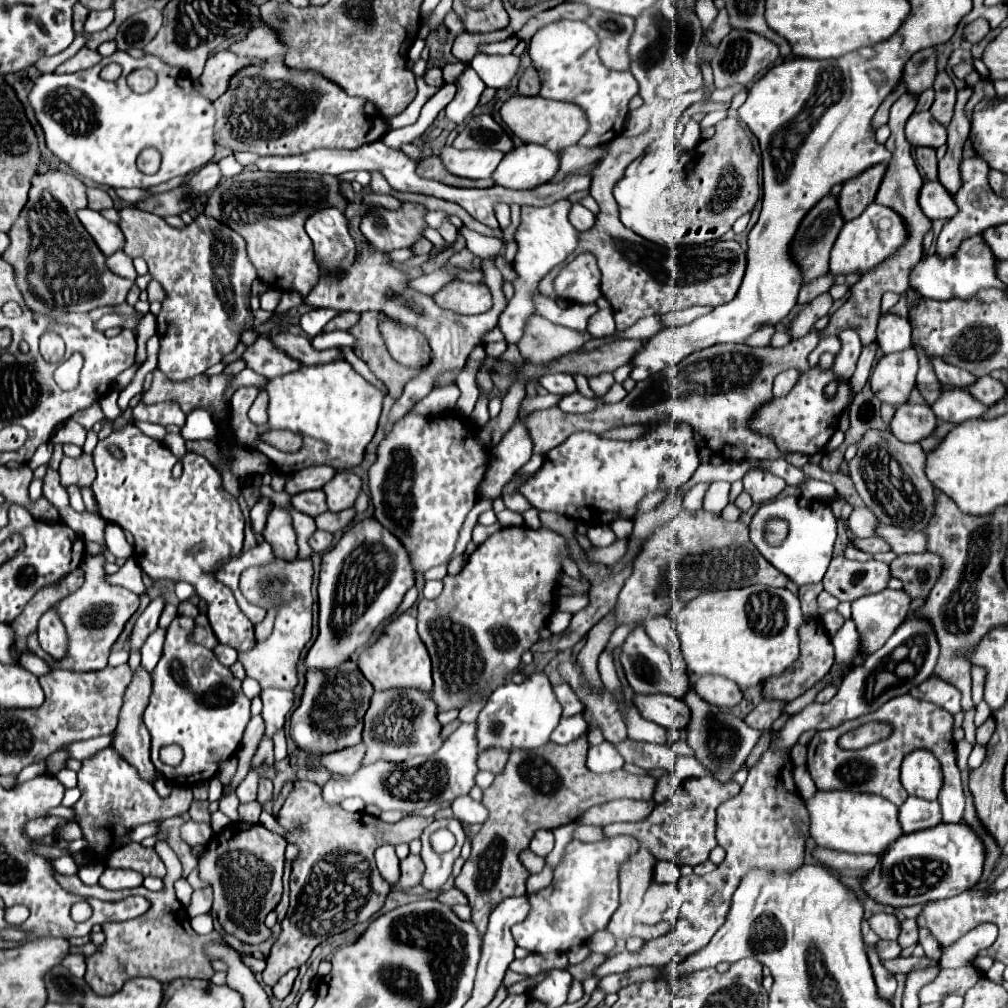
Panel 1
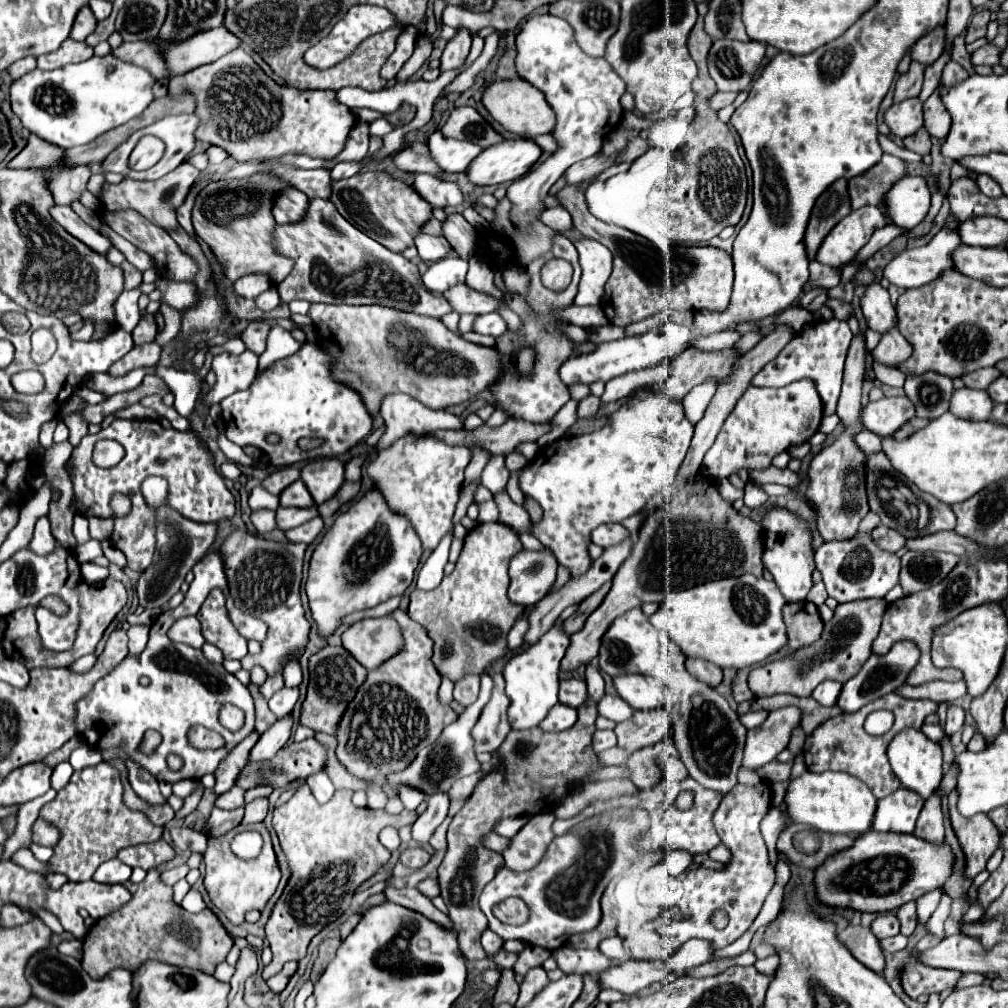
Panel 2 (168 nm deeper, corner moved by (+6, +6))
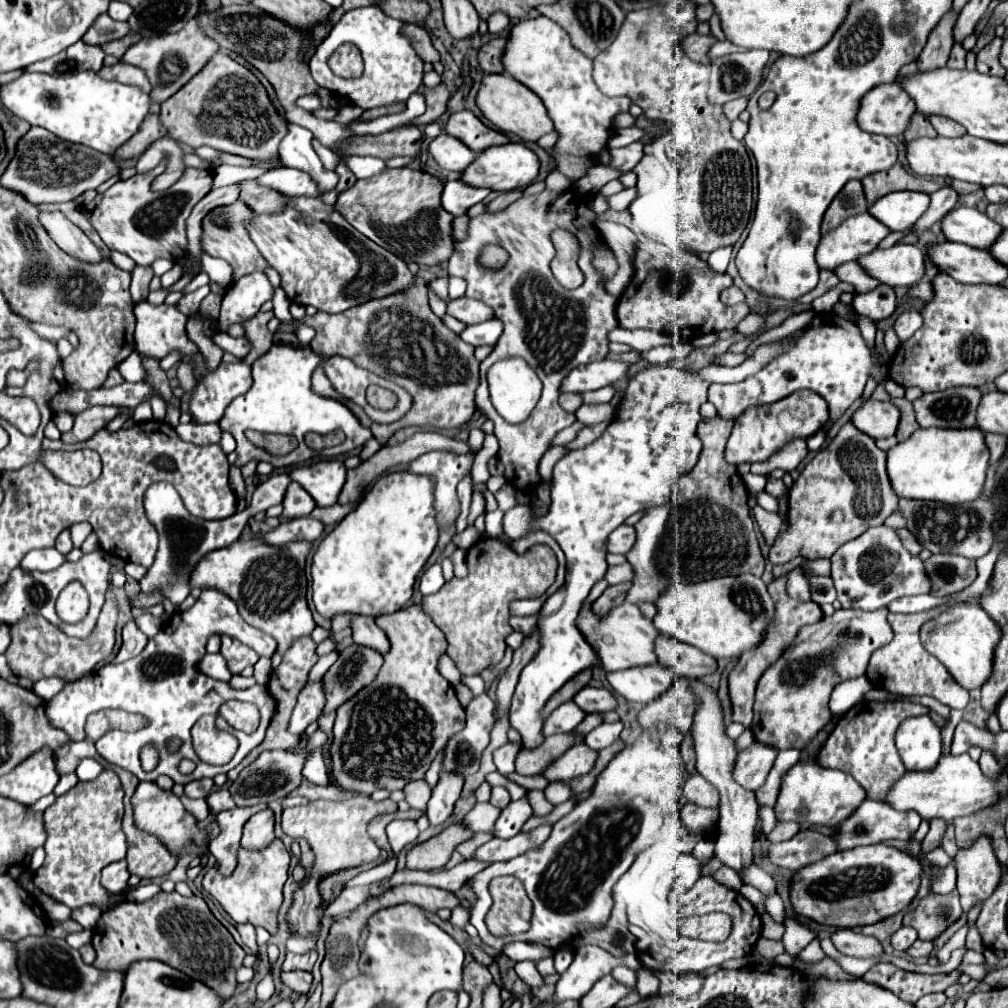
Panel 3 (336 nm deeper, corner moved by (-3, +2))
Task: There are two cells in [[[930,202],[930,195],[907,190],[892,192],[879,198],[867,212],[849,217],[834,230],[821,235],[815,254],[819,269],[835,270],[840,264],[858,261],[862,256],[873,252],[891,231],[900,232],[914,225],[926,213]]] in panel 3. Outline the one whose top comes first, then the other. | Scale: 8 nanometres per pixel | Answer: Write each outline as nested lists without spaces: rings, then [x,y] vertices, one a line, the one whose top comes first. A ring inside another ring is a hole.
[[[896,191],[879,198],[867,210],[890,231],[900,232],[914,225],[926,213],[930,195],[918,191]]]
[[[868,211],[844,220],[837,228],[821,235],[815,259],[819,269],[835,270],[845,262],[858,261],[877,249],[890,228]]]

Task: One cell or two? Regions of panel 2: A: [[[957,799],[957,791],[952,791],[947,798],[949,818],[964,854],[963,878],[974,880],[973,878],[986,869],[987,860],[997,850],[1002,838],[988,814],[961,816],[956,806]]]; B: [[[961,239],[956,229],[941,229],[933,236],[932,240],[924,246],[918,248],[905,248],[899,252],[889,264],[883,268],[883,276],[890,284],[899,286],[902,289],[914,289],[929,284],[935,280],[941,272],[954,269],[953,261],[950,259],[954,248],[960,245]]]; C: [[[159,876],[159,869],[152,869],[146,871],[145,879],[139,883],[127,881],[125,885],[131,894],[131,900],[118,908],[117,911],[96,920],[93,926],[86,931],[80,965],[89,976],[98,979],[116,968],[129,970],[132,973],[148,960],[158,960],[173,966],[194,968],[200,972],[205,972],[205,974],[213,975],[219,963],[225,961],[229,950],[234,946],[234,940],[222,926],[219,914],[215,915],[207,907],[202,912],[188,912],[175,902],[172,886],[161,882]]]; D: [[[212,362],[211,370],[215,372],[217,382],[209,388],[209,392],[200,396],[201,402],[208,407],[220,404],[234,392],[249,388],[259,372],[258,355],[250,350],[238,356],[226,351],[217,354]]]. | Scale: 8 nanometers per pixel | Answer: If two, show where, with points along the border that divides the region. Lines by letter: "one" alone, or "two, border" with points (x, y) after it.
A: one
B: one
C: one
D: one

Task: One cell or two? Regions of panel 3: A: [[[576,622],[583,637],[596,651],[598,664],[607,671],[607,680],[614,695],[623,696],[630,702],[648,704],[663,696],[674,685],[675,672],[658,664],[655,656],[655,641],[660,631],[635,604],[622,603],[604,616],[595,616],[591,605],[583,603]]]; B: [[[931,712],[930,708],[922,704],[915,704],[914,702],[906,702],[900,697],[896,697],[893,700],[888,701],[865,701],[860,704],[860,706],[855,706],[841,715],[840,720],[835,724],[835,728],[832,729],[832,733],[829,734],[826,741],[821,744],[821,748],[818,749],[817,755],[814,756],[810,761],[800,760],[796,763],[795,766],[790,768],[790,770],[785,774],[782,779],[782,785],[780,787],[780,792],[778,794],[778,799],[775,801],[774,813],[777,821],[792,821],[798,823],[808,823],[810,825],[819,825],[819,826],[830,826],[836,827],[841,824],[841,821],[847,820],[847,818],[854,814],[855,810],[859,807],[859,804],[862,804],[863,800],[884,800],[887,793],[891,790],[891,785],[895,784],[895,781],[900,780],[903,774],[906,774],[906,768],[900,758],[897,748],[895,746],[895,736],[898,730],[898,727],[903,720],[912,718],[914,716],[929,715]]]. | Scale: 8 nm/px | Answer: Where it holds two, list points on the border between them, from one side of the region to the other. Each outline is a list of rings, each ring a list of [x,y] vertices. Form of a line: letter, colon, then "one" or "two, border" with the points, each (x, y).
A: two, border (656, 663), (631, 667), (607, 672)
B: two, border (814, 758), (823, 767), (839, 769), (849, 774), (865, 791), (867, 798)

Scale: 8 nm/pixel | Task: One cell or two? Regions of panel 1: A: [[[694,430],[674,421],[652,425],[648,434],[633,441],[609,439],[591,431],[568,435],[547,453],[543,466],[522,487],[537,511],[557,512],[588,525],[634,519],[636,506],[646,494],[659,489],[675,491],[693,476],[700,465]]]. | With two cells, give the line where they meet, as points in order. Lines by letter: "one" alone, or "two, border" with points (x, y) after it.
A: one

